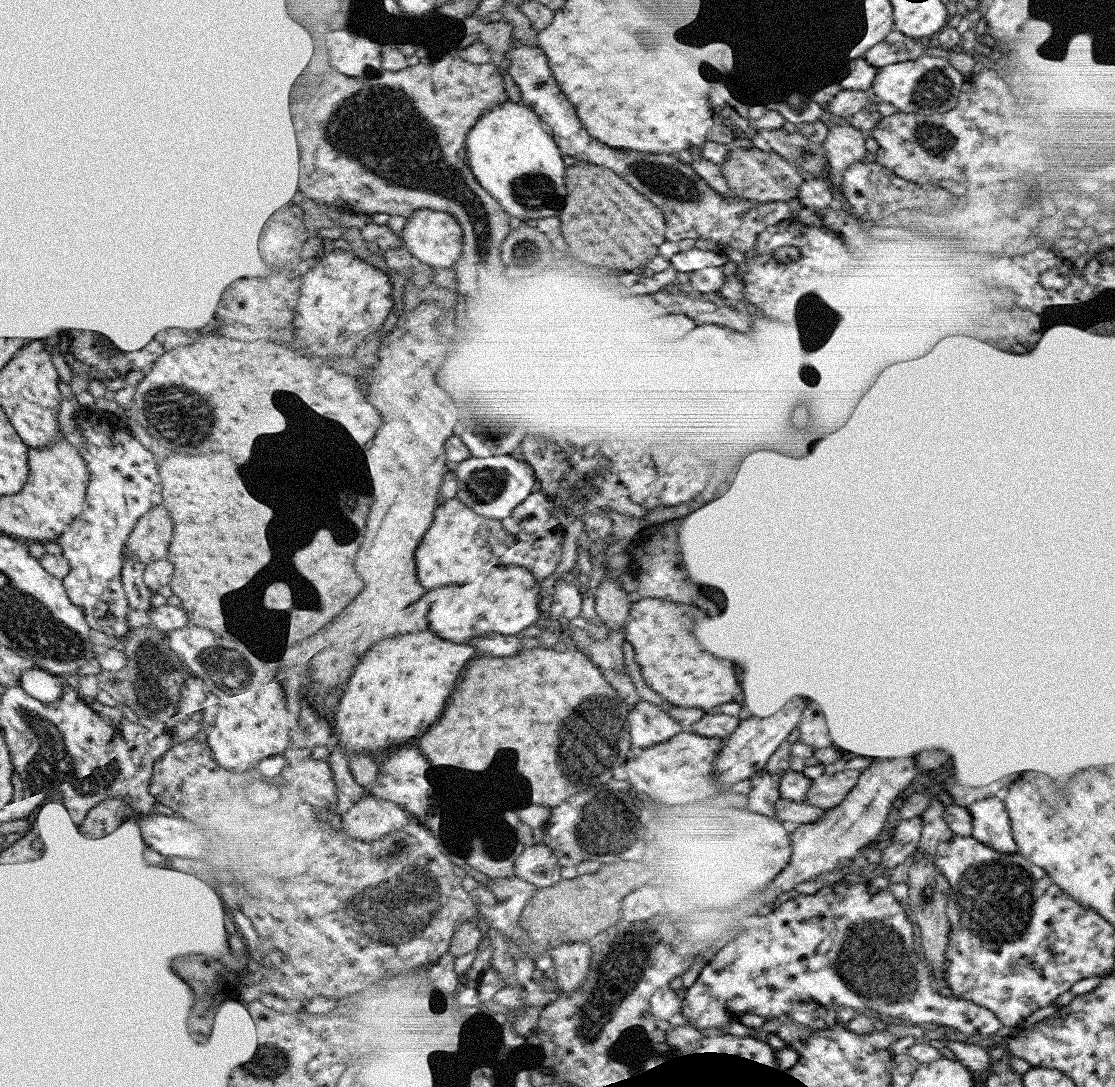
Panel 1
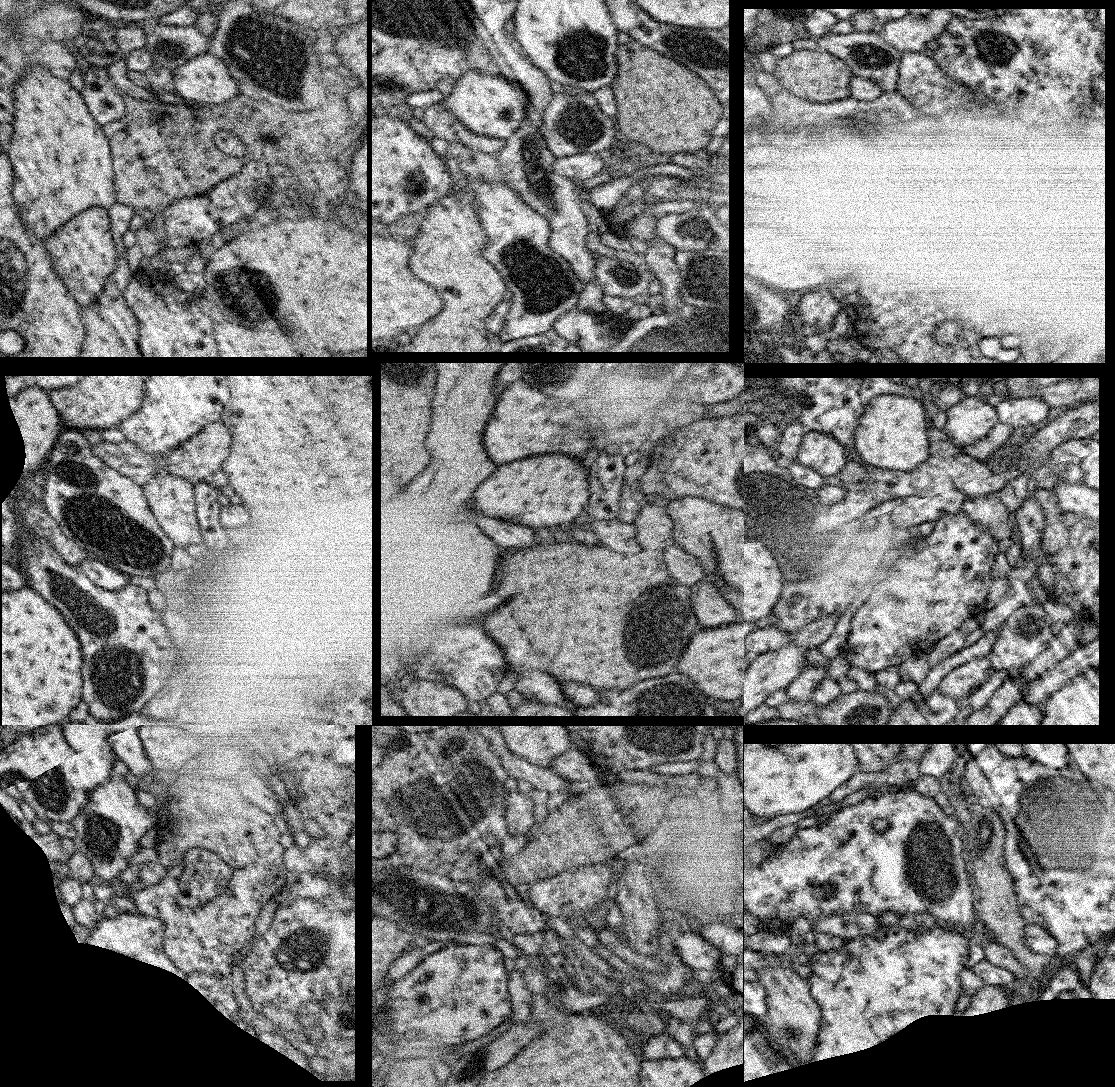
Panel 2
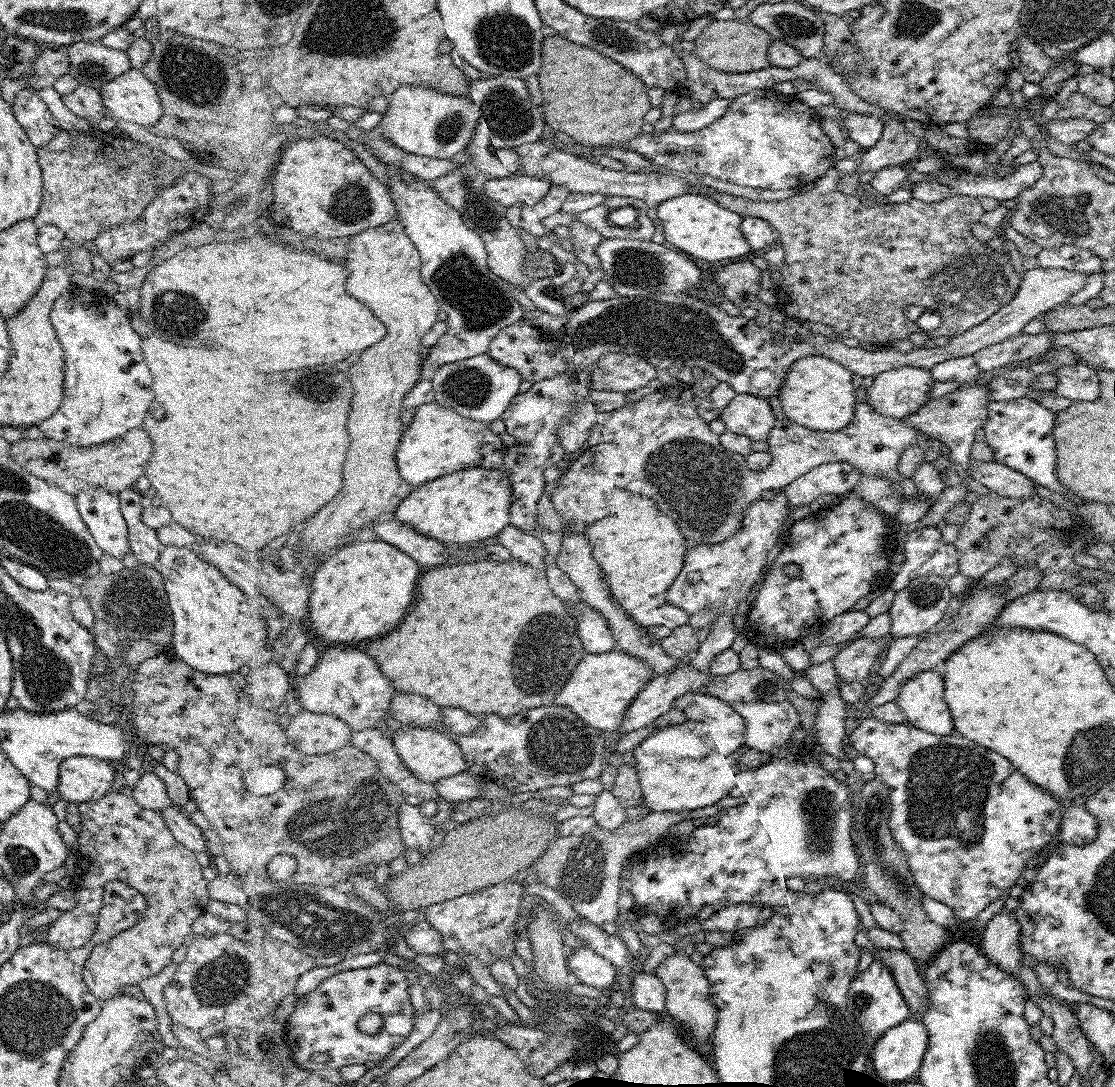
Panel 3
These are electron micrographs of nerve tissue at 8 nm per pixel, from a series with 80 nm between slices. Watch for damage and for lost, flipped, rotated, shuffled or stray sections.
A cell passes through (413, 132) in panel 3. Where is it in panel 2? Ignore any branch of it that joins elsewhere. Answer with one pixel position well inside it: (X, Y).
(490, 106)

